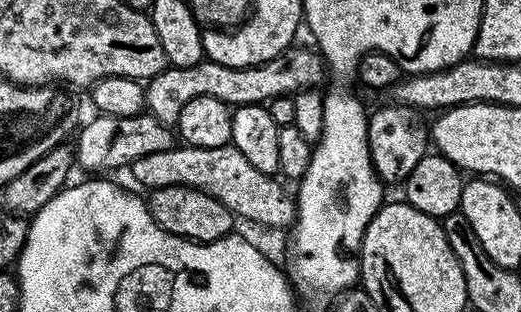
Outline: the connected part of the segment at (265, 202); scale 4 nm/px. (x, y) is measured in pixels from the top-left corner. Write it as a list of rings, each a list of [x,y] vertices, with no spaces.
[[[177,145],[172,149],[168,149],[167,152],[148,153],[146,156],[140,157],[129,165],[128,172],[140,186],[146,187],[145,189],[167,187],[168,185],[194,187],[197,191],[203,191],[212,197],[216,197],[216,201],[220,201],[225,205],[230,210],[230,214],[239,220],[247,219],[248,222],[259,223],[262,227],[283,227],[283,229],[286,229],[293,224],[296,218],[296,203],[291,192],[289,195],[277,183],[279,180],[275,176],[265,175],[260,173],[260,169],[255,169],[245,159],[244,153],[240,153],[240,149],[236,149],[233,145],[217,147],[216,149]]]

